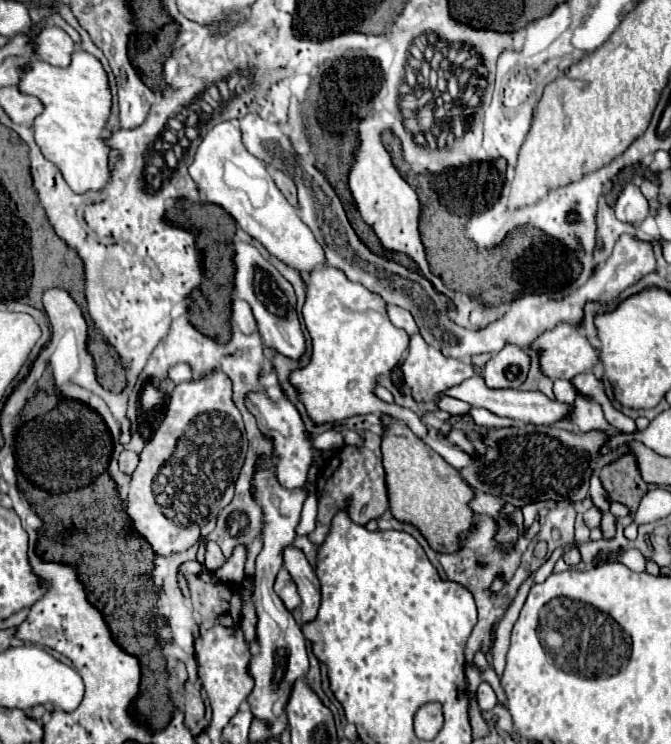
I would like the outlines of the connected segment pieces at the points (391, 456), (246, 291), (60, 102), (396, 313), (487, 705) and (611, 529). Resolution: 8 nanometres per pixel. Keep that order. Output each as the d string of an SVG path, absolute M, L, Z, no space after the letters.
M382 415L380 421L384 427L382 465L386 473L386 491L392 517L400 523L414 525L436 553L456 551L460 535L474 523L474 515L468 507L474 491L460 479L460 473L422 439L418 439L408 425L402 425L386 415Z
M232 241L234 249L234 295L248 301L252 307L258 333L264 341L264 345L274 347L276 351L284 353L290 359L300 359L304 353L304 335L300 329L300 319L296 311L296 295L292 291L292 285L270 265L256 247L240 241Z
M74 51L68 67L54 67L46 61L32 59L22 67L18 91L38 97L44 105L44 111L32 123L34 139L42 155L58 165L72 191L84 193L104 187L104 183L108 183L104 127L110 115L112 97L100 61L86 51Z
M386 305L386 313L388 313L388 319L390 319L396 327L404 329L408 335L418 333L418 327L416 327L416 323L414 323L412 315L410 315L408 311L404 311L402 307L396 307L396 305Z
M482 683L476 691L476 699L478 699L478 707L482 711L490 711L494 705L496 705L496 693L492 691L492 687L488 683Z
M606 511L604 515L602 515L602 537L604 539L614 539L614 535L616 535L616 517L610 513L610 511Z

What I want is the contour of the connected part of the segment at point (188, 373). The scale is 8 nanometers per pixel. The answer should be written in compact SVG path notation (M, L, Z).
M180 363L180 365L174 365L174 367L170 369L168 377L170 377L174 383L182 383L182 381L192 381L192 379L194 379L194 373L192 373L190 365Z

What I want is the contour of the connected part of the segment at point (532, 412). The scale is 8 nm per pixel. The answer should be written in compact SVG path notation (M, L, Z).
M474 375L472 379L466 379L462 385L452 387L448 391L444 391L442 395L466 401L472 407L482 407L488 409L490 413L498 415L498 417L508 417L512 421L520 421L520 423L534 423L534 425L554 425L556 421L562 421L570 415L570 411L574 409L574 405L568 403L560 403L560 401L552 401L548 399L544 393L540 391L520 391L520 389L490 389L486 385L486 381L482 379L482 375Z

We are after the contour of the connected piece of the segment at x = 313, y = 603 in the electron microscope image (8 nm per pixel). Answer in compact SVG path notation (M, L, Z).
M290 545L284 549L284 567L288 569L294 583L298 585L298 593L302 599L302 605L300 605L302 621L312 621L320 605L320 581L312 565L306 561L300 549Z

